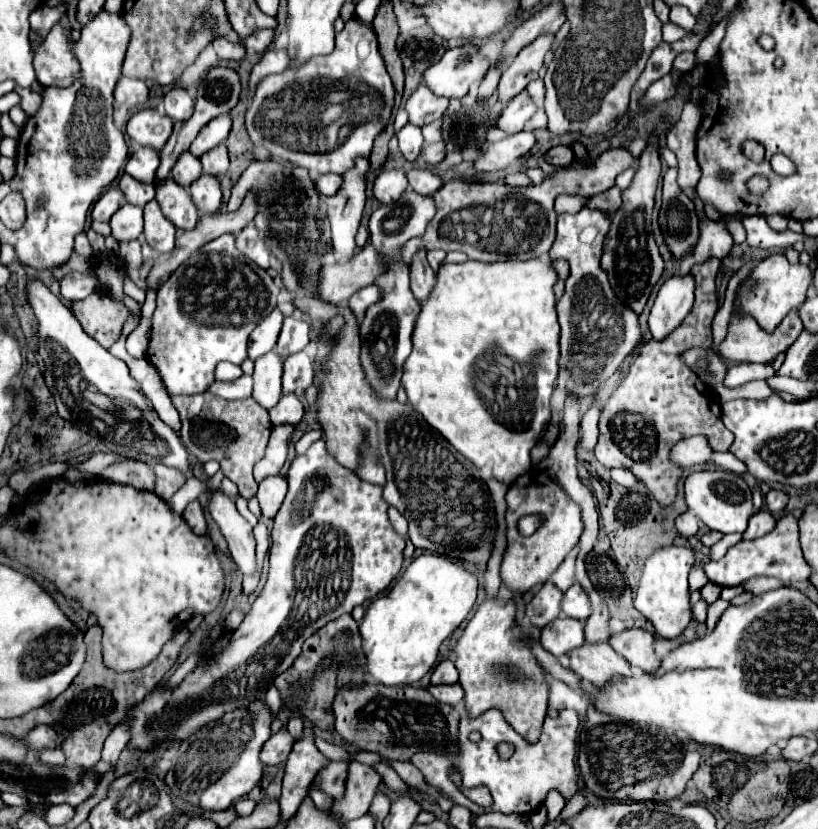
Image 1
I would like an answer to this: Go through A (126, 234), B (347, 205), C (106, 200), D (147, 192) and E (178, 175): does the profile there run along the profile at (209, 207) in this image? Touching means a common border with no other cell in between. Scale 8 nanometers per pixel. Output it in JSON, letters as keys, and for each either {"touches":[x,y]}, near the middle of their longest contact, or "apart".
{"A":"apart","B":"apart","C":"apart","D":"apart","E":{"touches":[195,180]}}

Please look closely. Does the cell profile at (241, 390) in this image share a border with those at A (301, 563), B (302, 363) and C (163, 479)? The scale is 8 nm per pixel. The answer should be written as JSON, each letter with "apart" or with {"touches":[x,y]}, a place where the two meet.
{"A":"apart","B":"apart","C":"apart"}

